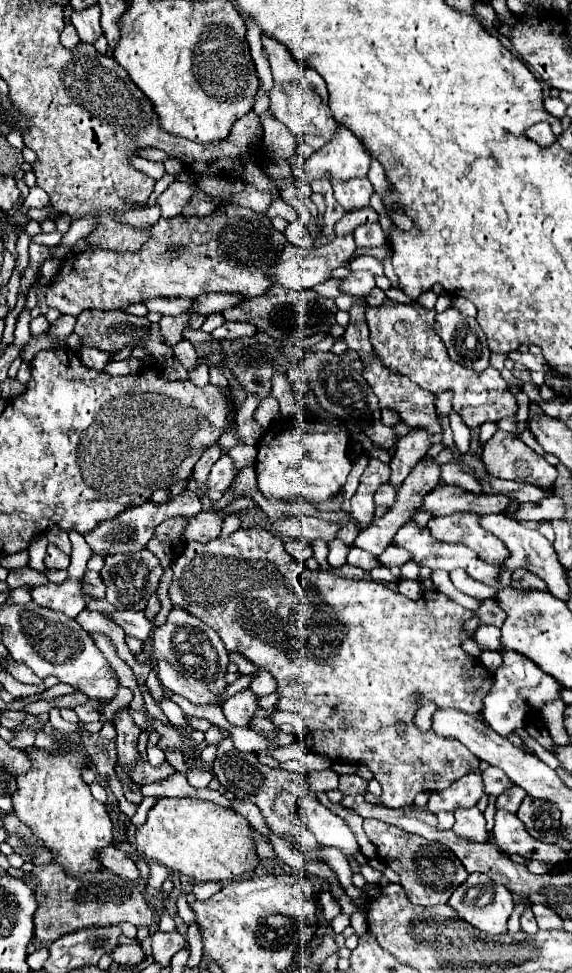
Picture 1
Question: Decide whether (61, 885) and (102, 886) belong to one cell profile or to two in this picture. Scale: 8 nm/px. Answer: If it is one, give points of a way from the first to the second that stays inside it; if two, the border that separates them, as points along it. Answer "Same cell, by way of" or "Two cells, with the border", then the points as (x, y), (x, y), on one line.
Same cell, by way of (65, 896)

